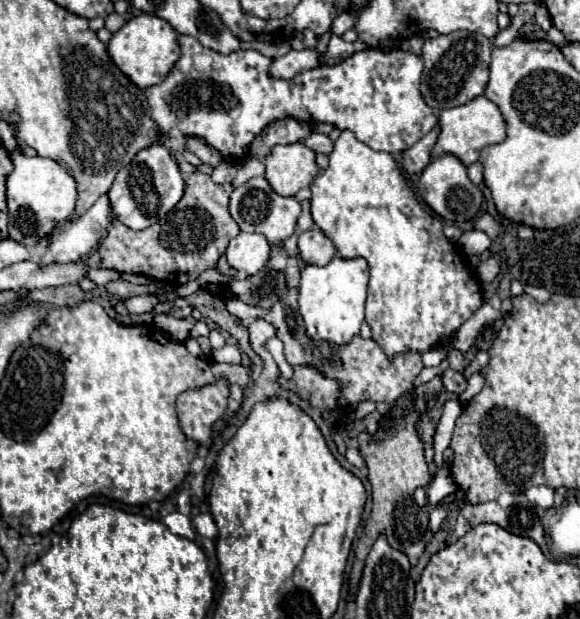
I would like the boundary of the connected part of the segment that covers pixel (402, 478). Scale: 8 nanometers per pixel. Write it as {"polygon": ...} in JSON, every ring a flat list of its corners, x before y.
{"polygon":[[411,388,411,390,413,392,405,392,399,400,395,400,391,404,393,408,389,408,389,412,381,416,381,420,379,420,381,424,375,434,367,434,367,432,359,434,361,454,367,462,369,482,373,488,373,510,371,510,371,516,369,516,365,528,363,528,359,544,355,548,351,590,357,590,365,558,379,534,385,534,387,540,391,542,391,546,405,552,413,566,417,564,417,560,423,554,425,544,427,544,429,514,423,508,419,508,411,496,415,492,415,488,425,488,431,482,431,474,429,474,429,468,425,462,425,444,419,438,419,432,415,428,419,418,427,410,427,404,425,404,421,390,417,390,417,388]]}

